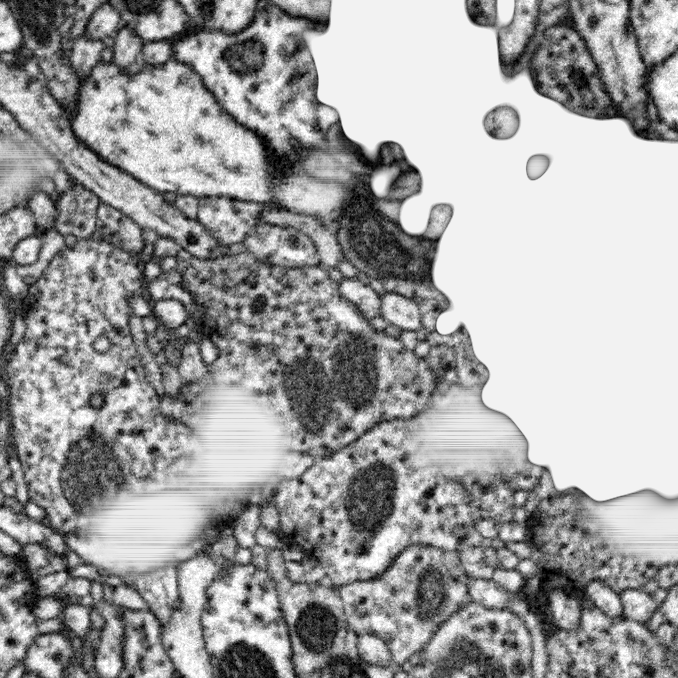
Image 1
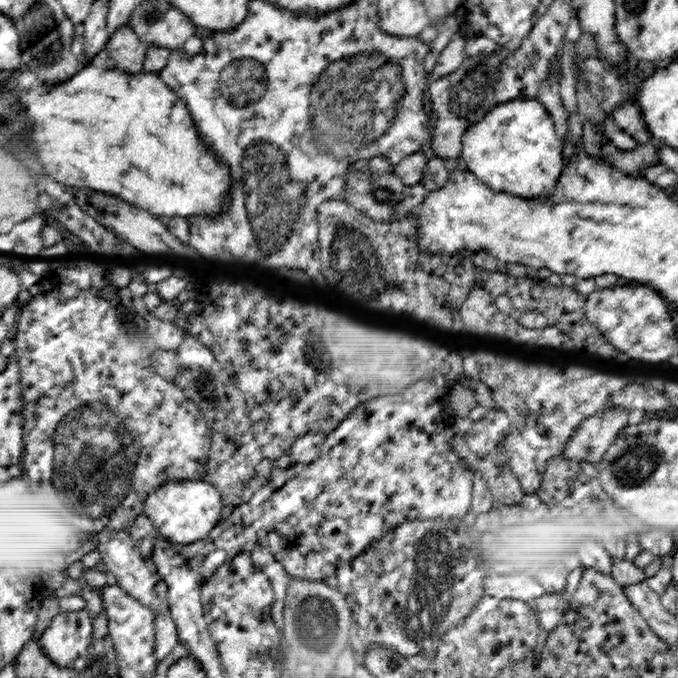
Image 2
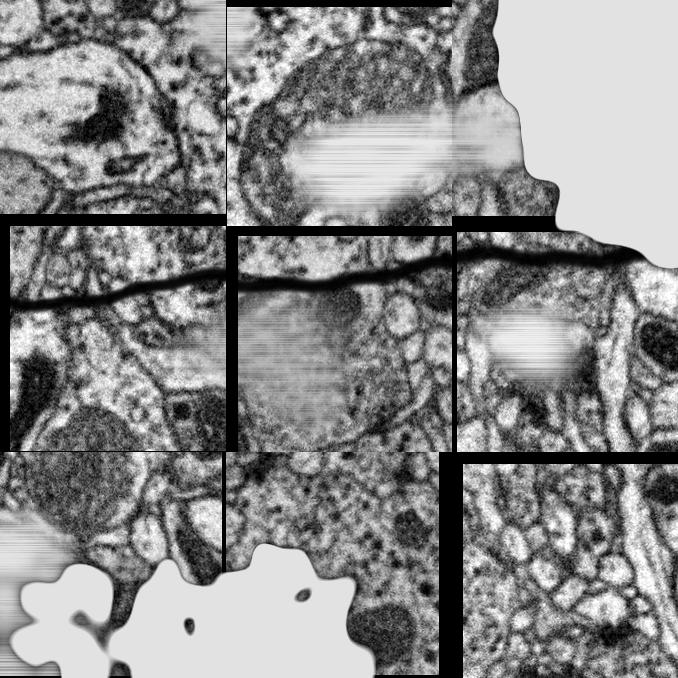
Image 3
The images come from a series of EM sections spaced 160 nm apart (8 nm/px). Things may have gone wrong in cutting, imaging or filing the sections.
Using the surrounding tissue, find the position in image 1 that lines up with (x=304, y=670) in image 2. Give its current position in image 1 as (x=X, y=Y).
(x=303, y=677)

